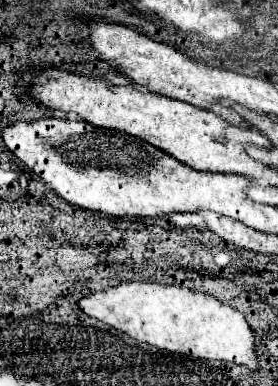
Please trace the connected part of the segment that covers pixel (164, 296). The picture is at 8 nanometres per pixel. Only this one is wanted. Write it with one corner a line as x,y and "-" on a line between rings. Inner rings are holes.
127,281
109,291
99,291
91,297
83,297
79,301
79,307
87,315
115,327
117,331
123,331
129,337
163,351
199,359
231,361
249,369
259,369
255,359
255,337
245,317
239,311
231,309
227,303
221,303
207,293
195,293
183,287
159,285
151,281

